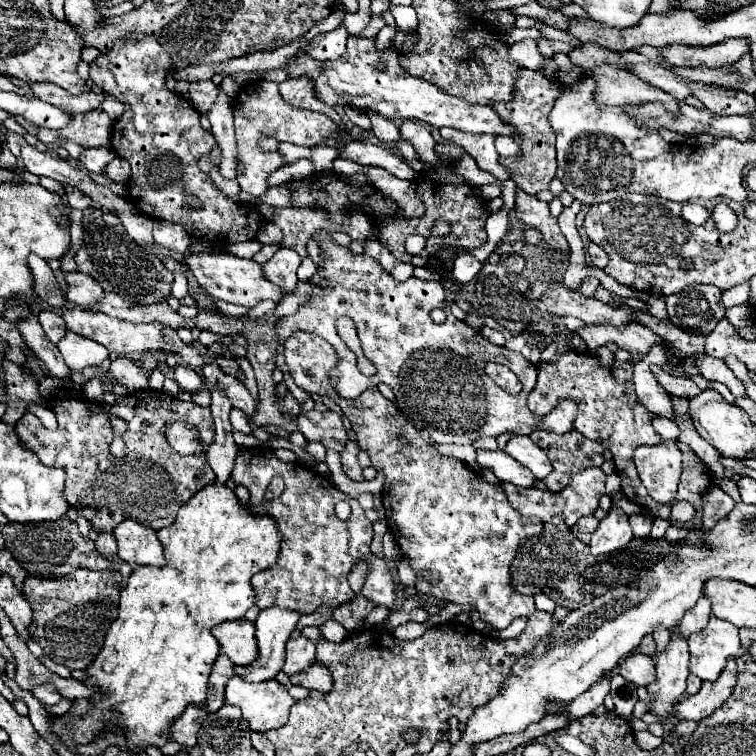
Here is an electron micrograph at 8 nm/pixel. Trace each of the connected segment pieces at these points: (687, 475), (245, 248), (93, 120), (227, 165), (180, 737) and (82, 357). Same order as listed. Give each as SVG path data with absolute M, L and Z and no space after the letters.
M680 444L682 450L682 476L680 476L680 484L678 484L678 494L676 494L676 502L686 500L696 508L696 516L694 516L694 524L702 522L702 498L700 492L710 486L710 470L704 466L702 460L698 460L698 456L694 456L694 452L690 452L690 448L686 444Z
M236 242L236 244L228 244L226 246L226 250L230 252L230 254L234 254L234 256L238 256L238 258L252 258L258 250L262 248L262 244L258 244L258 242Z
M96 108L86 114L70 114L70 124L66 128L36 128L36 138L42 144L54 144L56 138L66 138L80 144L82 148L96 148L110 146L110 132L112 120L102 108Z
M218 90L218 98L208 110L208 120L214 130L214 138L222 148L222 162L220 172L226 178L236 178L236 140L234 140L234 120L232 120L232 100Z
M190 706L184 710L184 714L172 724L172 738L188 748L196 746L196 736L198 736L198 728L202 724L202 720L206 718L206 710L204 706Z
M70 330L58 342L58 348L66 360L66 366L70 370L78 370L78 372L88 366L100 366L110 356L110 352L104 346L100 346L98 342L84 338L80 334L74 334Z

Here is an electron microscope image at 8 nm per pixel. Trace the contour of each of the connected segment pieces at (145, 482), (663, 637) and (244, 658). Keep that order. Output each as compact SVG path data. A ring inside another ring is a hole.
M60 388L46 402L50 402L48 406L58 418L58 428L54 432L46 430L44 424L28 412L20 418L14 430L20 442L32 450L42 464L66 470L62 496L78 510L80 516L88 518L96 532L110 532L126 518L132 518L152 530L170 526L176 520L178 508L184 506L200 488L214 484L216 480L204 452L198 456L178 456L164 438L164 428L170 420L186 420L198 428L200 438L214 438L210 408L202 408L194 402L180 402L174 396L156 390L130 392L110 408L88 398L84 400L84 392L76 388ZM112 414L128 420L128 430L122 434L126 444L124 458L114 458L110 454Z
M658 626L658 628L654 628L652 636L654 636L656 646L658 646L656 652L662 652L662 648L666 648L666 644L668 644L668 640L670 640L670 632L668 632L664 626Z
M228 620L212 628L214 638L220 644L220 650L234 662L234 664L252 664L258 646L254 638L254 624L246 620Z

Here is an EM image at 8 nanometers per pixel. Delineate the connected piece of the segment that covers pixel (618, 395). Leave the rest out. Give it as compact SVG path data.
M568 350L562 356L558 356L554 362L542 362L536 366L538 368L538 382L534 390L528 396L528 408L532 414L538 418L546 416L556 408L560 400L574 400L578 404L576 418L574 418L574 428L586 438L601 443L604 440L606 448L614 454L616 462L616 472L622 478L622 492L628 500L650 506L650 496L646 488L642 486L638 472L634 468L632 454L638 446L642 444L656 444L662 442L660 434L652 426L654 414L650 414L636 398L634 384L632 382L616 382L614 374L610 368L600 366L600 362L586 352L578 350Z

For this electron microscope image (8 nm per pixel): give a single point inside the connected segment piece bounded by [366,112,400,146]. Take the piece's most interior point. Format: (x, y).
(384, 130)

